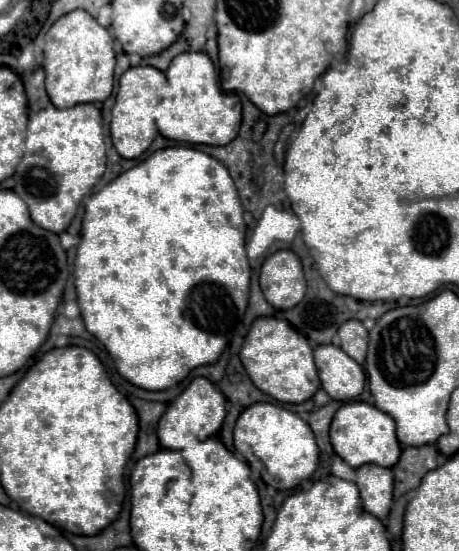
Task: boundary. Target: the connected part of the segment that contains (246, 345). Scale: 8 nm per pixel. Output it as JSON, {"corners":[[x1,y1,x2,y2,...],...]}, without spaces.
{"corners":[[257,318,243,342,239,358,253,380,253,384,265,394,273,396,285,404,299,404,309,400,319,390,319,376,313,362,313,348,309,340,299,334,287,320,283,318]]}

